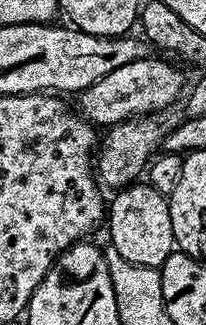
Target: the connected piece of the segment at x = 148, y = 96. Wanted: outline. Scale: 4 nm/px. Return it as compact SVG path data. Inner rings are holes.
M152 59L126 62L126 66L110 70L106 78L98 78L94 86L79 93L80 115L94 126L111 126L121 124L123 120L135 120L137 116L150 116L173 107L185 91L184 76L174 65L167 64L164 60Z

